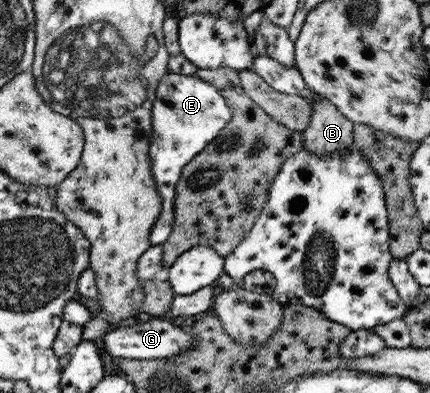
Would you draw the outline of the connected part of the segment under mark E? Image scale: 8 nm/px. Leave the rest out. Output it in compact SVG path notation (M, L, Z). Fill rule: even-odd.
M170 72L160 80L155 94L154 106L151 108L154 134L149 147L149 158L163 207L151 231L152 246L164 243L172 233L175 220L175 185L180 179L182 168L202 149L210 146L210 141L214 142L234 117L230 100L215 84L204 80L201 74L181 75Z

